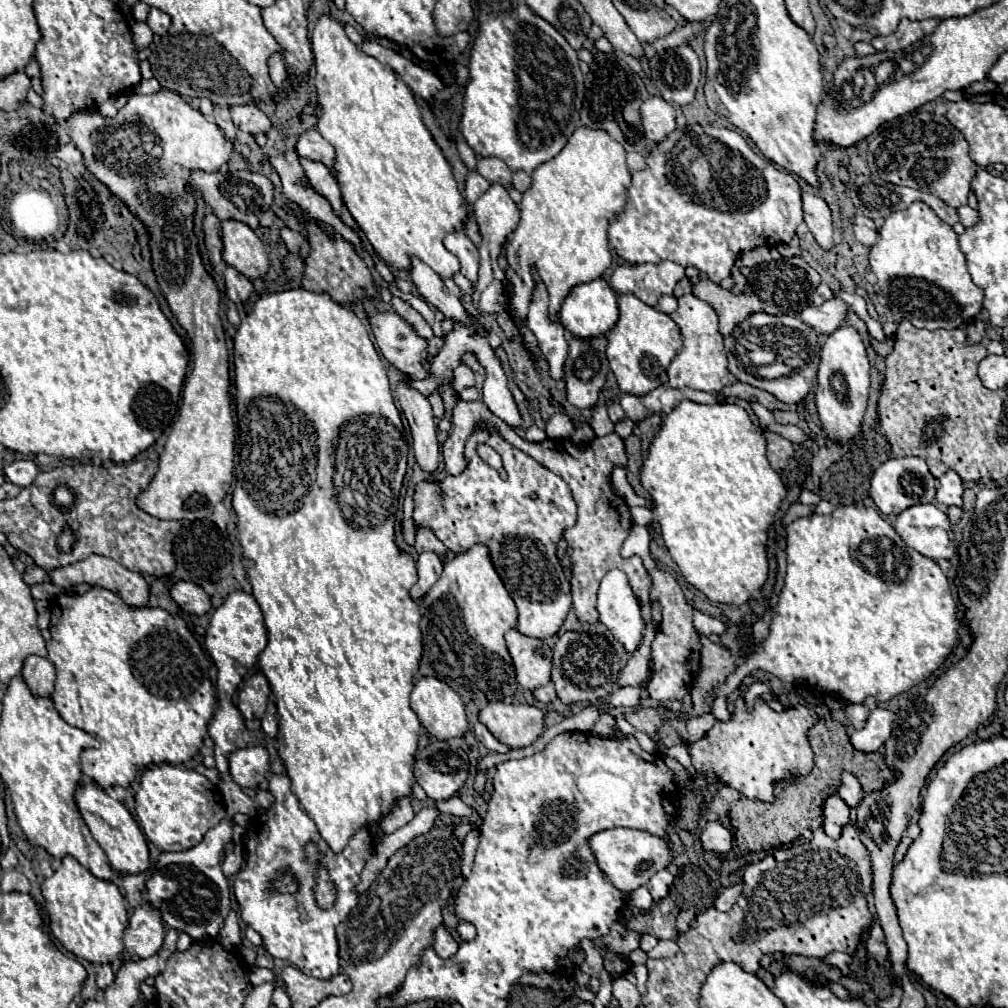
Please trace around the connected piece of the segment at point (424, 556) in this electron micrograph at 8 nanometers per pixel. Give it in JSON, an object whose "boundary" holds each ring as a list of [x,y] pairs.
{"boundary":[[[422,552],[416,562],[416,568],[418,568],[418,582],[410,590],[410,596],[414,600],[422,598],[432,588],[432,584],[440,578],[442,560],[434,552]]]}

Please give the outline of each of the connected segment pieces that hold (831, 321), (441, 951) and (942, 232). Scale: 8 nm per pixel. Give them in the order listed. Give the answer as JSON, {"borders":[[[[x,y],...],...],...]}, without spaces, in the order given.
{"borders":[[[[836,296],[834,300],[828,300],[822,306],[810,306],[810,308],[806,308],[800,316],[816,332],[832,334],[836,328],[840,328],[848,320],[850,310],[852,310],[850,304],[846,304],[844,300],[840,300]]],[[[440,926],[440,928],[436,930],[434,938],[436,938],[436,942],[434,942],[434,952],[436,952],[440,958],[452,958],[452,956],[456,954],[458,944],[456,944],[456,940],[452,938],[452,934],[450,934],[444,926]]],[[[914,202],[884,220],[880,242],[870,250],[870,268],[876,276],[878,294],[888,300],[888,308],[910,320],[916,328],[960,328],[982,310],[984,290],[968,274],[958,234],[924,202]]]]}

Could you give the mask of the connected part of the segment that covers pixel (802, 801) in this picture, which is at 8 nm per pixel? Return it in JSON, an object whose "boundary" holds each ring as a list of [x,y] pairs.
{"boundary":[[[824,718],[818,720],[816,726],[808,732],[808,740],[810,740],[810,746],[814,750],[814,760],[816,760],[816,764],[808,776],[788,778],[788,780],[778,782],[778,786],[774,788],[774,796],[776,796],[774,802],[740,798],[730,804],[730,824],[734,830],[734,840],[740,850],[752,850],[752,852],[770,850],[770,848],[778,848],[778,846],[798,840],[804,830],[810,830],[810,832],[820,830],[822,820],[824,820],[822,804],[828,796],[838,794],[838,786],[840,786],[844,770],[852,772],[860,780],[864,792],[882,790],[886,784],[896,782],[896,778],[900,776],[898,770],[894,770],[886,764],[884,754],[858,752],[850,744],[844,724],[840,724],[836,720],[824,720]]]}

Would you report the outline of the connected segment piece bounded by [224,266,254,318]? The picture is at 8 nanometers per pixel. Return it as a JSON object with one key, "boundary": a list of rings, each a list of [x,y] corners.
{"boundary":[[[230,266],[224,272],[224,280],[226,280],[226,296],[236,304],[240,316],[244,318],[244,310],[240,310],[240,308],[244,308],[250,294],[254,292],[252,282],[246,276],[242,276],[238,270],[230,268]]]}

